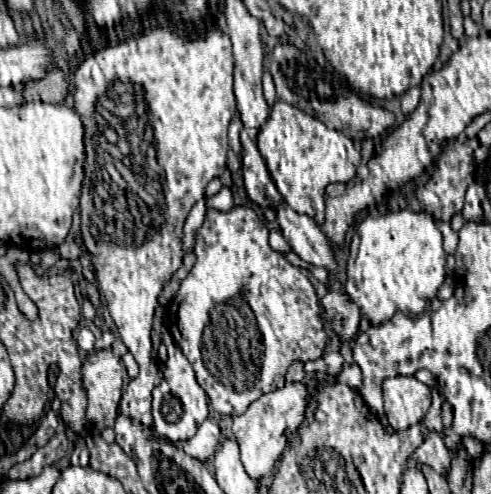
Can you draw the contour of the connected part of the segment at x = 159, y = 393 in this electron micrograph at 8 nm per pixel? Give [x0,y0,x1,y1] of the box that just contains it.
[153,330,209,442]

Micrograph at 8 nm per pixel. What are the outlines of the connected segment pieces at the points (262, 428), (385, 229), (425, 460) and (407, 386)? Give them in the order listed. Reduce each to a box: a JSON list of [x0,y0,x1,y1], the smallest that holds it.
[[233,382,309,478],[345,208,445,326],[411,432,451,474],[383,376,431,432]]

